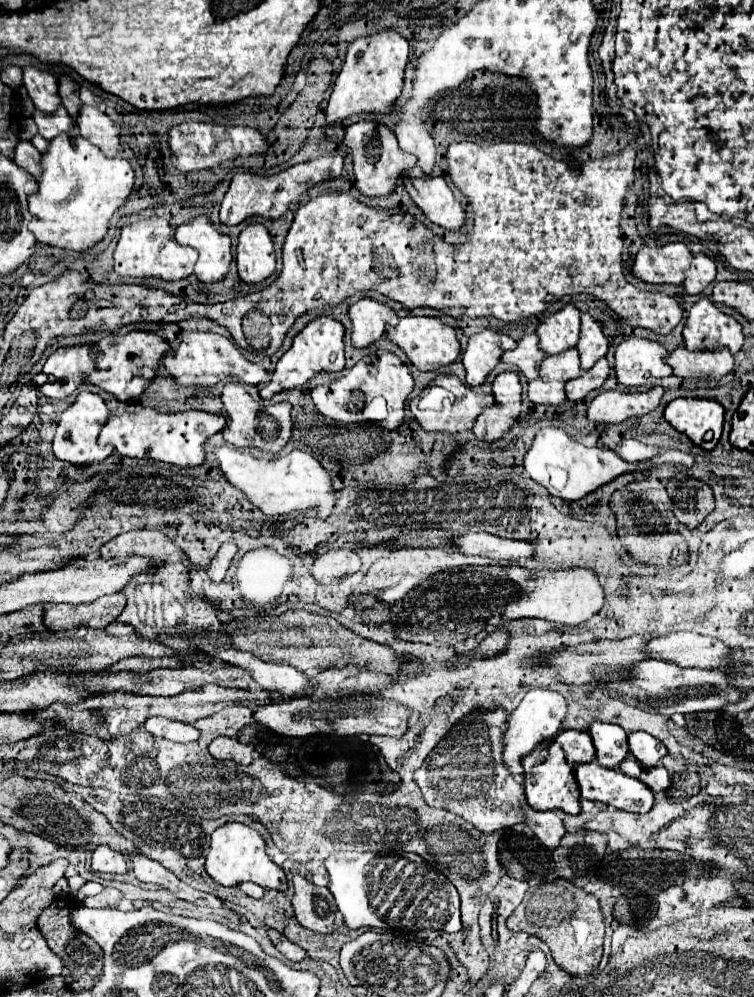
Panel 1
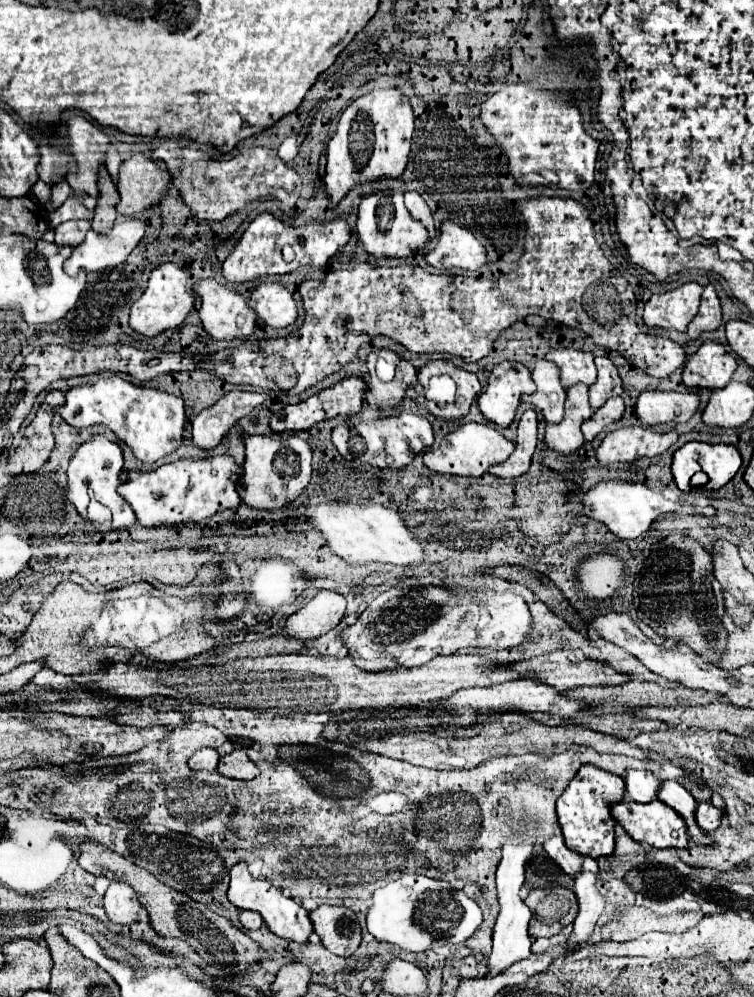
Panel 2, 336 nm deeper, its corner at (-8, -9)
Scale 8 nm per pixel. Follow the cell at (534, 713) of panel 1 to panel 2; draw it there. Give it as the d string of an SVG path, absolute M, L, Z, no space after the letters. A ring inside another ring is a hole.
M524 822L524 832L520 836L512 836L510 842L504 844L502 848L502 862L498 866L496 872L496 888L498 888L498 904L500 904L500 912L498 918L494 922L494 948L492 948L492 956L490 956L490 974L498 974L506 968L510 968L514 962L528 958L532 940L528 936L528 922L532 918L532 912L528 910L528 906L522 902L520 898L520 888L524 884L524 866L528 856L532 854L532 834L536 832L534 824L526 824Z

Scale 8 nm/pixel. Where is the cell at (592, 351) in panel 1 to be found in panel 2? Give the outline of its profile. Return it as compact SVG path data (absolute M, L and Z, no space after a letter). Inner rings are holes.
M604 356L596 358L596 366L598 366L598 380L596 380L594 386L590 386L590 406L592 406L592 410L598 410L600 406L604 406L604 402L608 398L622 394L622 380L618 376L616 366Z

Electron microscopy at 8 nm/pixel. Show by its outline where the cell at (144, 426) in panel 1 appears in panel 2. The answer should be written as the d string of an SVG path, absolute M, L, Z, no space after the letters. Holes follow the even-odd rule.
M214 456L206 460L188 458L164 464L152 472L128 472L128 480L118 486L118 492L132 506L142 528L198 524L216 512L238 508L242 504L236 490L238 480L232 480L232 476L240 474L242 468L230 456Z

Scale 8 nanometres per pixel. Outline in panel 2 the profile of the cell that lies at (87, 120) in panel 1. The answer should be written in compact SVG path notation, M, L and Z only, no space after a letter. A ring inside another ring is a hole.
M134 154L130 156L126 162L122 162L120 166L120 204L118 204L118 214L126 216L126 218L134 218L138 212L158 206L162 202L164 196L168 196L168 184L172 182L170 174L160 170L156 162L152 162L150 158L146 158L144 154Z

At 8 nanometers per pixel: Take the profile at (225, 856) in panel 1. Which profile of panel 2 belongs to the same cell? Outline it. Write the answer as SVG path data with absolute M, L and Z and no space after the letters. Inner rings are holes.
M238 862L232 872L230 872L230 888L228 888L228 900L238 908L238 910L254 910L262 916L264 924L268 926L270 932L274 932L278 938L284 940L294 940L298 944L308 942L310 934L314 932L314 926L308 918L308 912L296 904L292 898L286 898L278 888L268 884L266 880L254 880L248 872L246 862Z

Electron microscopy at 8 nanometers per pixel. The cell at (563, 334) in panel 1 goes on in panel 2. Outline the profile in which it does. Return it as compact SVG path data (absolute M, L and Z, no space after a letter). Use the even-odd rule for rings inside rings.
M554 348L544 358L560 368L564 390L576 384L592 386L596 382L596 364L590 352L580 352L574 348Z

